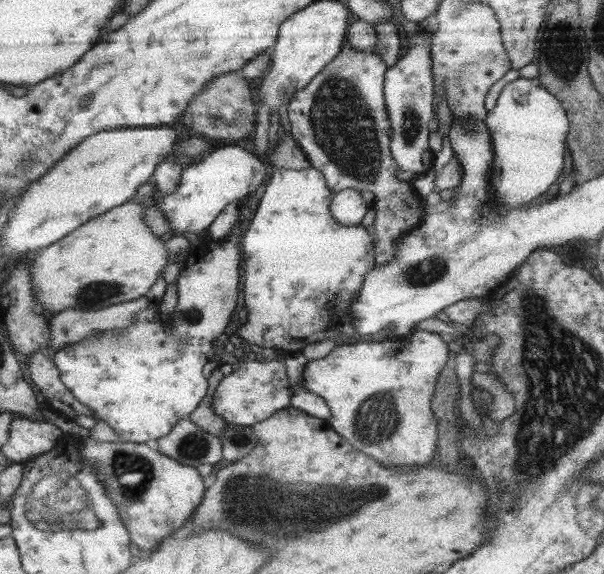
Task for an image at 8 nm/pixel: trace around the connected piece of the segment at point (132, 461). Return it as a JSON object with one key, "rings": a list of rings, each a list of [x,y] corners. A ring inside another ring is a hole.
{"rings":[[[88,436],[82,438],[82,458],[86,458],[90,466],[96,465],[98,468],[98,480],[105,485],[107,495],[118,508],[118,516],[129,532],[131,543],[136,544],[142,553],[153,552],[166,537],[184,526],[206,491],[202,476],[195,467],[178,463],[178,460],[164,455],[160,450],[151,449],[145,443],[99,441]]]}

